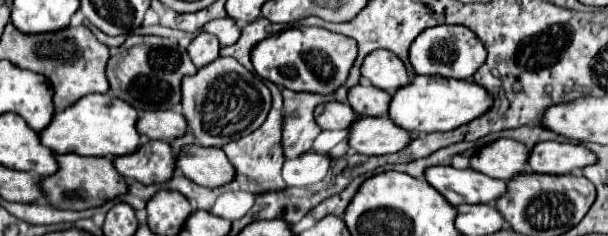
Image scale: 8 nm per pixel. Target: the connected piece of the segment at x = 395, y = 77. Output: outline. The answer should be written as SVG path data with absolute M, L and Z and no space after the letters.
M375 50L373 54L369 54L369 58L365 58L363 62L361 74L373 86L391 94L411 82L405 64L393 52L387 50Z

